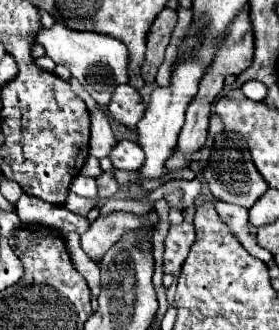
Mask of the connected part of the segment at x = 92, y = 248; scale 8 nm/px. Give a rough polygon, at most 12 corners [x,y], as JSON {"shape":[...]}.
{"shape":[[155,210],[141,217],[101,215],[81,235],[81,247],[99,263],[125,229],[156,225]]}

